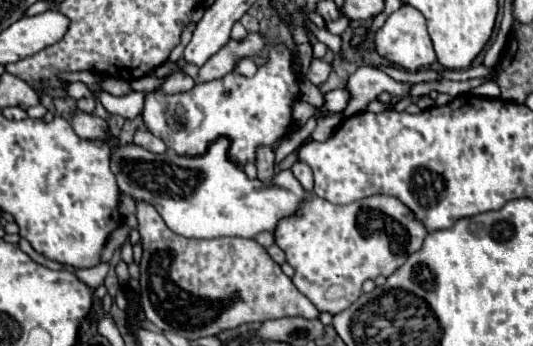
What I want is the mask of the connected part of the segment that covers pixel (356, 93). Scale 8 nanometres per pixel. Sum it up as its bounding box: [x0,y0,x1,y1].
[344,67,410,117]

